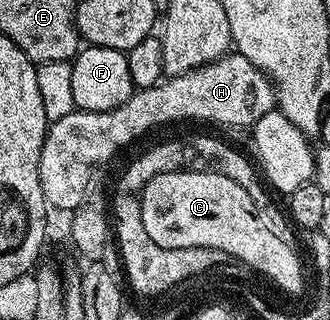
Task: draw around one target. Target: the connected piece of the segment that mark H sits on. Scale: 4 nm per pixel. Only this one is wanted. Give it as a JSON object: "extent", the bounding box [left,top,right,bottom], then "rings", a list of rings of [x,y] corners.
{"extent":[39,50,276,214],"rings":[[[234,50],[200,68],[180,76],[164,79],[151,88],[141,88],[124,104],[104,112],[74,111],[47,125],[41,146],[39,177],[48,205],[71,214],[92,187],[91,175],[98,164],[111,160],[138,136],[158,124],[175,124],[178,120],[204,120],[207,124],[224,124],[227,128],[250,129],[261,114],[276,107],[275,85],[249,58]]]}

